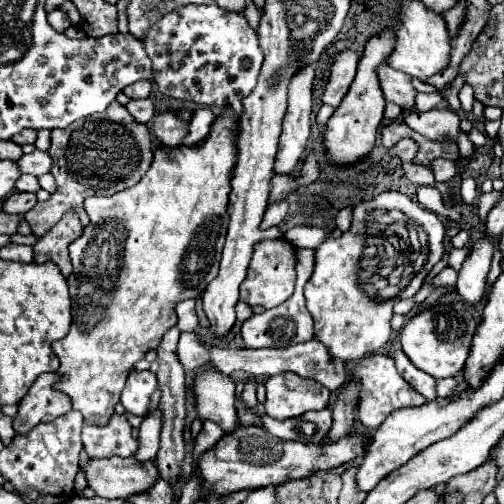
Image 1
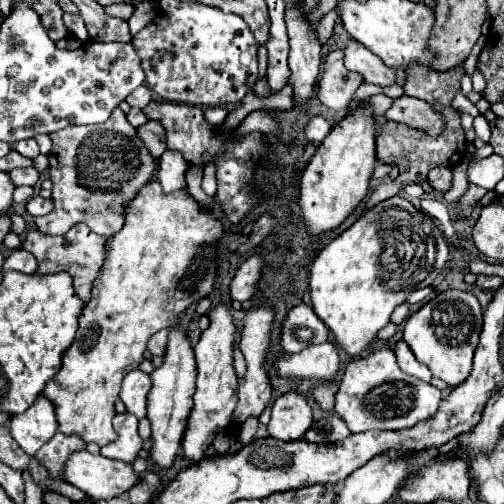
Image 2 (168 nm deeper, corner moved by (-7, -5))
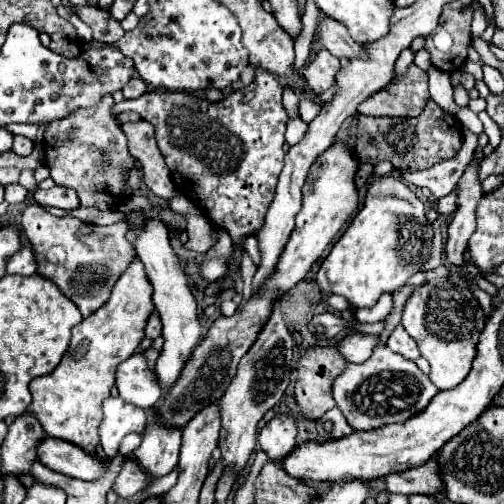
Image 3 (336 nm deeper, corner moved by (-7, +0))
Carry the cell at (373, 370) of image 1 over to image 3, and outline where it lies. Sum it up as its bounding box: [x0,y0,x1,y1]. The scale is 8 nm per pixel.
[332,344,438,430]

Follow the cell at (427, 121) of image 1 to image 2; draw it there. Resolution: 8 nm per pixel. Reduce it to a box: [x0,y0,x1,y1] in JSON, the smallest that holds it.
[384,95,444,135]

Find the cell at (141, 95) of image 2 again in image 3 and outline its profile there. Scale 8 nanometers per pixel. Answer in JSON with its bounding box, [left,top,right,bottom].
[122,76,148,98]

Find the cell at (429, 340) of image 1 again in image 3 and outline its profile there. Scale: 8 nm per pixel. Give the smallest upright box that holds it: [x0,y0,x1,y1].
[402,282,486,390]

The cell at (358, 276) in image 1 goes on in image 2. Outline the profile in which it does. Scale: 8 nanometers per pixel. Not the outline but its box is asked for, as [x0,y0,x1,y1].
[310,195,450,355]

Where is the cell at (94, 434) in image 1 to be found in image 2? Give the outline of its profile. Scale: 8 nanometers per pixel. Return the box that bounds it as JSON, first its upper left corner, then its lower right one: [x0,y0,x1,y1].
[100,413,142,463]

